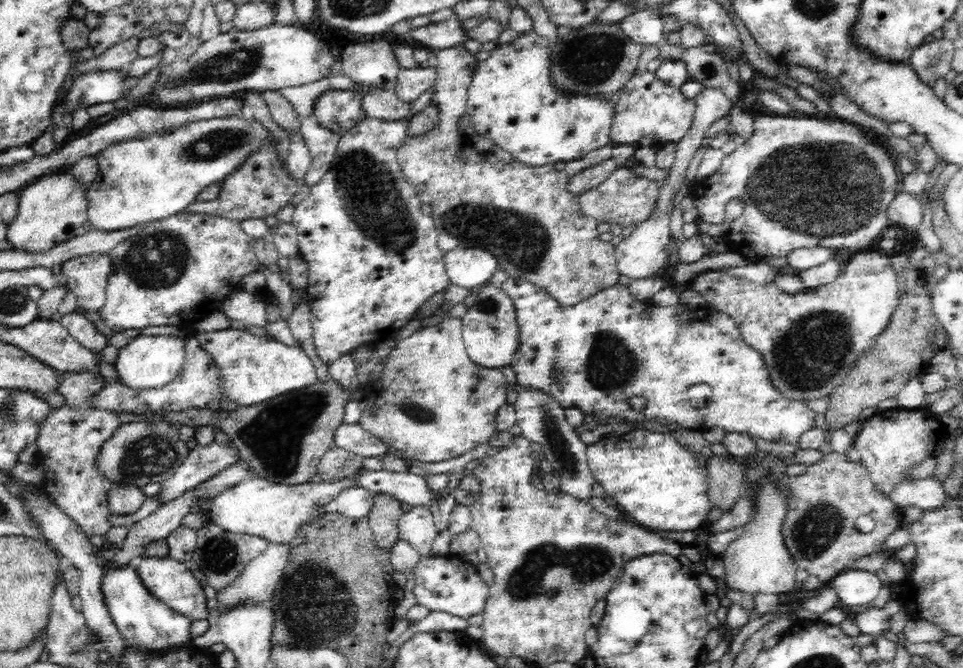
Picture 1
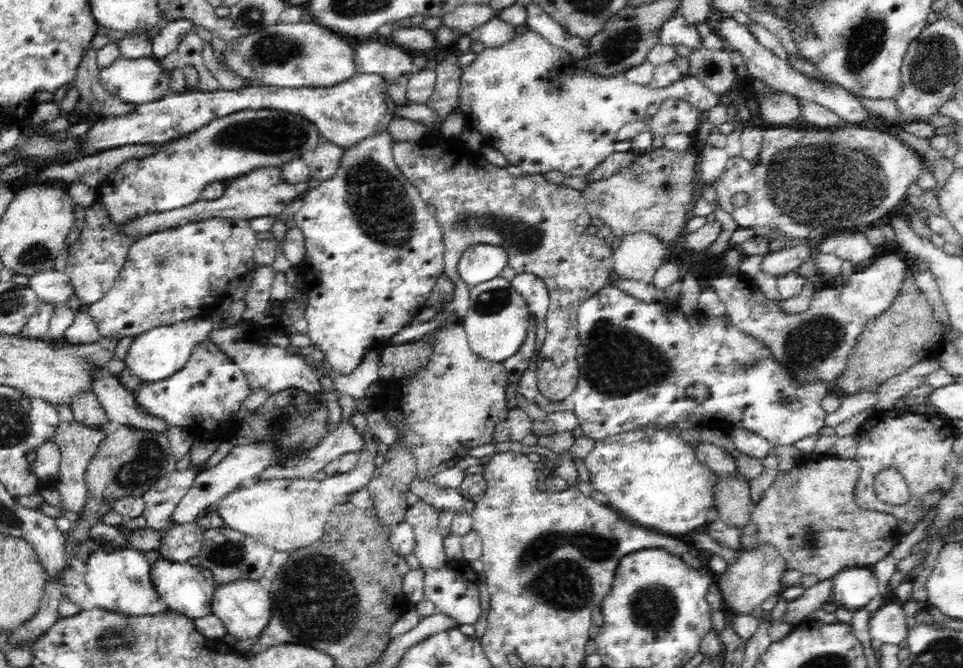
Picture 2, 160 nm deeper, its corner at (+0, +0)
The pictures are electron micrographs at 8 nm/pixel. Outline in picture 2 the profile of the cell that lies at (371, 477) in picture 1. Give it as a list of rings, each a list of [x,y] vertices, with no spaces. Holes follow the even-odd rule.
[[[417,478],[408,484],[408,490],[416,494],[417,498],[428,503],[439,511],[442,509],[450,509],[455,513],[467,512],[472,514],[475,502],[472,502],[462,493],[460,489],[440,488],[429,482],[426,478]]]

